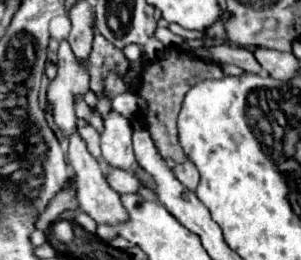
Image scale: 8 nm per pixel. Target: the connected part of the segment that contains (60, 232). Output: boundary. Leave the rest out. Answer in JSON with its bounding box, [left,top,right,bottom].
[52,222,74,244]

